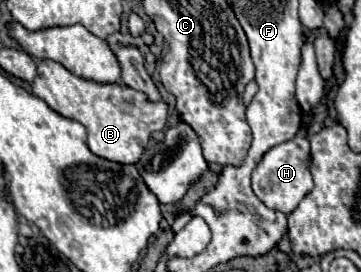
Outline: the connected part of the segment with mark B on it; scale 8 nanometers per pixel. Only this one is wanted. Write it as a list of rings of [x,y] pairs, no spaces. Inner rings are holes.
[[[40,60],[38,74],[32,82],[32,92],[44,100],[52,110],[58,114],[78,120],[88,130],[88,148],[106,160],[120,162],[120,164],[136,164],[140,154],[146,150],[150,134],[154,130],[162,130],[166,126],[166,106],[164,102],[148,102],[144,94],[116,84],[98,84],[84,78],[74,76],[62,64],[54,60]],[[122,102],[130,102],[130,112],[118,112]]]

